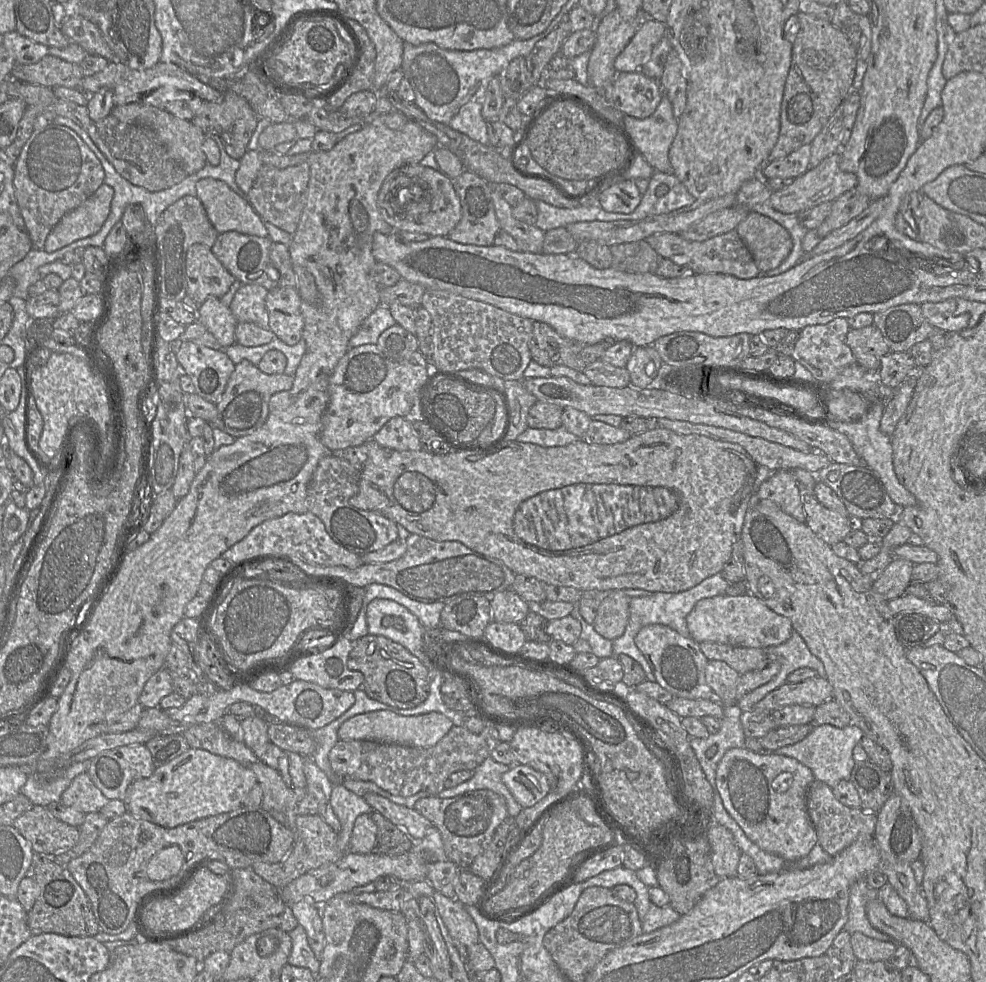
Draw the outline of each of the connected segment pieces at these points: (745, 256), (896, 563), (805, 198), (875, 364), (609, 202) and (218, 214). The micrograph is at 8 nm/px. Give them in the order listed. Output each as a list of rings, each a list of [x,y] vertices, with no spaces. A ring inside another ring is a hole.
[[[735,230],[719,234],[704,241],[689,241],[679,233],[653,234],[645,241],[663,258],[670,259],[680,266],[686,266],[694,274],[721,273],[739,279],[751,279],[761,275],[751,253]]]
[[[894,558],[878,580],[873,583],[874,591],[887,601],[903,596],[912,580],[914,565],[909,560]]]
[[[836,152],[820,162],[814,168],[796,177],[793,182],[783,189],[771,193],[769,203],[777,211],[792,214],[798,213],[835,198],[856,187],[857,176],[851,172],[842,171],[839,167],[840,152]]]
[[[873,324],[860,329],[850,328],[846,344],[856,362],[871,372],[878,372],[881,358],[891,352],[880,330]]]
[[[624,180],[611,185],[597,197],[597,204],[607,212],[632,213],[642,199],[634,180]]]
[[[210,177],[200,179],[196,183],[196,192],[218,233],[236,231],[268,237],[261,217],[249,201],[235,193],[225,182]]]

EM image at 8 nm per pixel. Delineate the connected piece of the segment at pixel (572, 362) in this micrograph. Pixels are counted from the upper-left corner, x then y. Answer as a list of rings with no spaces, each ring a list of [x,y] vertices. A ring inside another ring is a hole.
[[[534,321],[532,337],[529,342],[529,350],[532,360],[546,367],[564,365],[577,371],[583,372],[584,368],[592,362],[599,360],[609,344],[614,342],[600,342],[585,344],[570,340],[559,335],[551,326],[544,322]]]

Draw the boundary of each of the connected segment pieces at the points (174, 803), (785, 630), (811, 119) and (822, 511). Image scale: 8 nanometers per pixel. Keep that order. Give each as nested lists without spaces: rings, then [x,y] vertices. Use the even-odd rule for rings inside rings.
[[[190,747],[186,752],[172,759],[168,763],[160,767],[157,767],[154,773],[150,777],[145,779],[138,779],[133,783],[131,783],[127,789],[124,802],[126,804],[126,811],[136,816],[137,818],[147,820],[149,822],[160,825],[165,828],[174,828],[182,824],[186,824],[195,820],[203,819],[210,816],[215,816],[222,813],[227,813],[239,808],[240,806],[243,805],[245,798],[257,783],[258,780],[256,774],[251,769],[241,765],[239,762],[235,761],[234,759],[216,755],[204,749],[196,749]]]
[[[751,594],[701,599],[687,615],[686,622],[689,636],[697,643],[706,641],[747,648],[767,649],[780,645],[794,630],[789,618],[776,613]]]
[[[798,12],[791,66],[780,108],[780,129],[768,162],[781,159],[813,139],[852,90],[857,65],[857,49],[842,29],[815,15]]]
[[[813,491],[803,493],[803,508],[805,523],[830,546],[843,541],[855,526],[850,517],[823,506]]]

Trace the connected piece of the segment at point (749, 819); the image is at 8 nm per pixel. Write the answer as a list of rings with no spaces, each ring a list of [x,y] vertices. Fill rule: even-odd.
[[[747,747],[729,749],[716,770],[716,790],[728,813],[749,839],[761,849],[783,858],[788,864],[806,857],[818,840],[806,803],[807,790],[814,780],[813,772],[795,758],[755,752]]]

